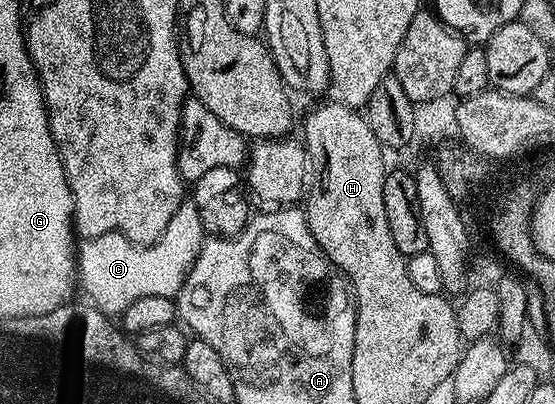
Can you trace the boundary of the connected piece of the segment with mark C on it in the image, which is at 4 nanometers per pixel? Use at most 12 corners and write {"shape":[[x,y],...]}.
{"shape":[[183,197],[151,245],[118,231],[83,239],[79,285],[120,316],[146,296],[173,299],[205,239]]}

